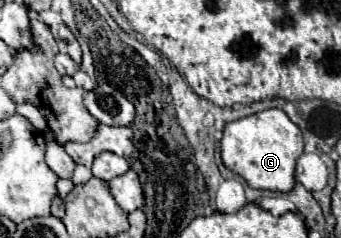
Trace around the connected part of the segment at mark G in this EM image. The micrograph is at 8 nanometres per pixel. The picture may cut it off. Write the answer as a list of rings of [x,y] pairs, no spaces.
[[[270,108],[224,126],[222,160],[226,168],[240,174],[250,188],[290,192],[294,188],[294,168],[296,160],[304,152],[300,128],[286,116],[284,110]]]

